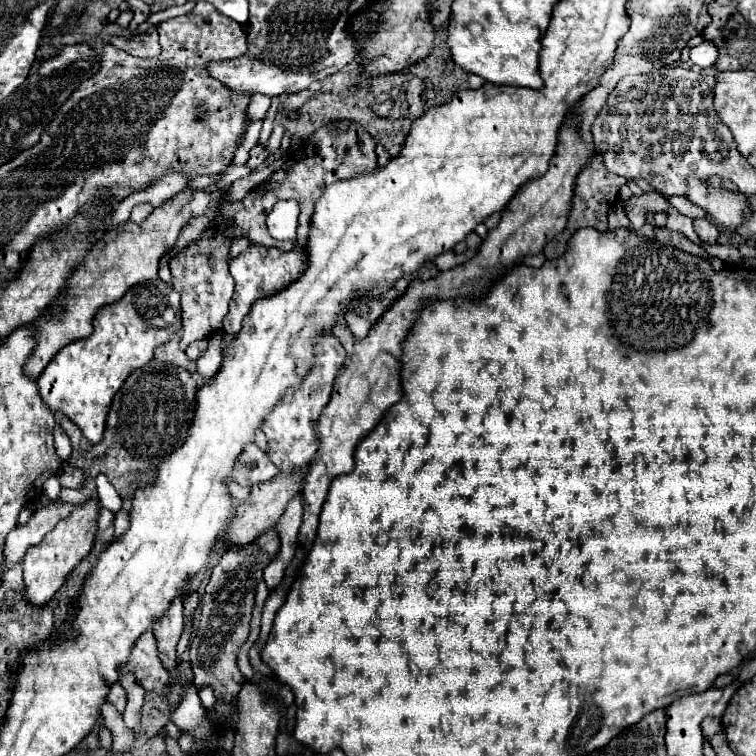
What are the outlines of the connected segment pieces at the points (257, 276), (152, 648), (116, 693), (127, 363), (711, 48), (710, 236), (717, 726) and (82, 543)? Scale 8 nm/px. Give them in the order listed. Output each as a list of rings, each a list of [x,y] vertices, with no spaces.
[[[298,244],[294,250],[284,252],[278,248],[260,248],[260,246],[250,246],[246,252],[242,252],[238,258],[230,262],[230,274],[236,280],[236,292],[230,300],[230,310],[222,322],[224,332],[236,334],[242,328],[242,318],[250,314],[250,306],[264,296],[276,294],[286,286],[286,282],[294,282],[298,274],[302,274],[302,266],[306,266],[306,250],[302,244]]]
[[[146,630],[146,634],[142,634],[142,638],[138,638],[138,642],[134,644],[134,650],[126,666],[122,666],[122,674],[126,672],[132,672],[138,684],[150,692],[168,690],[170,674],[160,664],[158,650],[156,650],[156,638],[152,630]]]
[[[118,682],[110,688],[108,702],[114,704],[114,706],[118,708],[118,712],[124,712],[124,706],[126,706],[126,692],[124,692],[124,688],[122,688]]]
[[[148,280],[132,286],[124,298],[96,312],[92,336],[64,346],[40,374],[38,390],[44,404],[78,424],[90,442],[100,442],[112,396],[136,368],[154,358],[154,350],[166,344],[178,328],[180,298],[170,284]]]
[[[702,42],[700,46],[690,50],[690,60],[698,68],[710,68],[718,58],[718,48],[712,42]]]
[[[694,220],[694,230],[696,234],[700,236],[702,242],[706,244],[716,244],[716,238],[718,238],[718,226],[710,220]]]
[[[708,716],[708,718],[702,720],[702,732],[704,732],[706,738],[718,734],[720,730],[722,730],[722,722],[720,722],[720,718],[710,718],[710,716]]]
[[[94,492],[90,496],[94,500],[86,502],[84,506],[76,506],[68,518],[60,520],[58,526],[44,536],[44,540],[32,548],[28,548],[22,568],[24,568],[24,582],[26,582],[26,596],[34,606],[44,606],[48,600],[56,594],[56,590],[64,584],[66,576],[90,554],[94,548],[94,538],[96,538],[96,520],[98,520],[98,494]]]

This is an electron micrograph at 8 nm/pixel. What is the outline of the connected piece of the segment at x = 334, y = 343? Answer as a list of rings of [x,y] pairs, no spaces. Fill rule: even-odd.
[[[326,336],[318,338],[318,354],[314,354],[314,370],[306,374],[302,386],[298,390],[288,390],[274,406],[274,410],[266,416],[266,422],[262,424],[262,430],[268,438],[268,448],[266,452],[270,454],[270,460],[278,466],[280,472],[294,472],[306,468],[316,450],[318,450],[318,440],[316,440],[316,424],[320,418],[322,408],[326,402],[330,402],[330,392],[334,386],[334,378],[338,370],[342,368],[342,362],[346,360],[346,350],[342,348],[340,340],[336,336]]]

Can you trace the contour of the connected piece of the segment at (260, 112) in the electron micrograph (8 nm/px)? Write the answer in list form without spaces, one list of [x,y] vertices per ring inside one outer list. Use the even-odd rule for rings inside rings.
[[[256,93],[252,96],[248,106],[248,117],[250,118],[250,122],[263,120],[270,106],[271,98],[269,96],[261,93]]]

